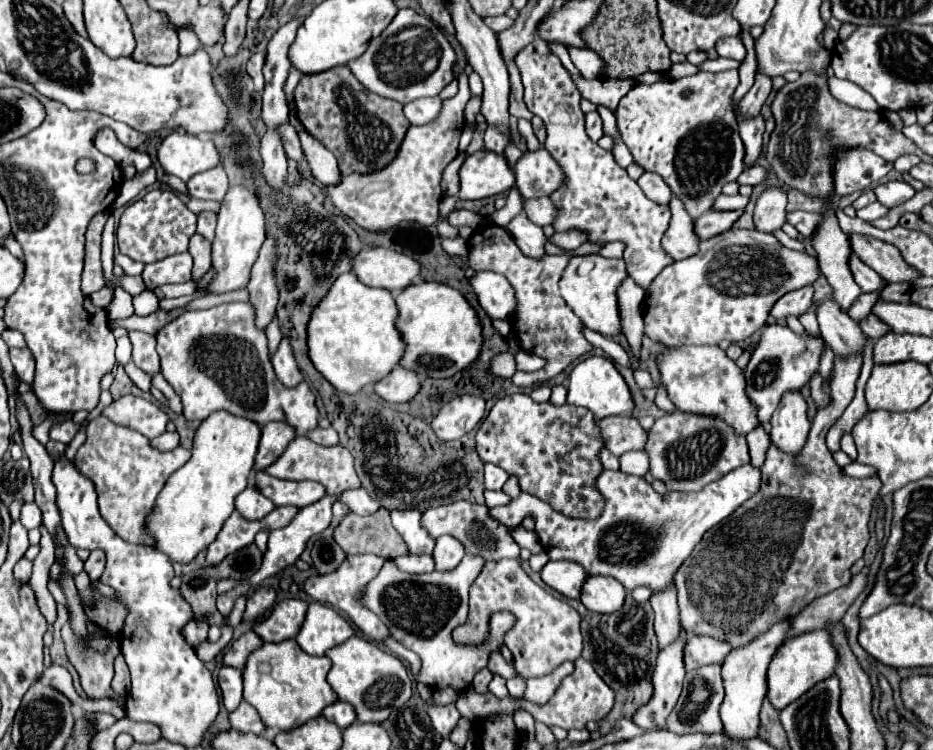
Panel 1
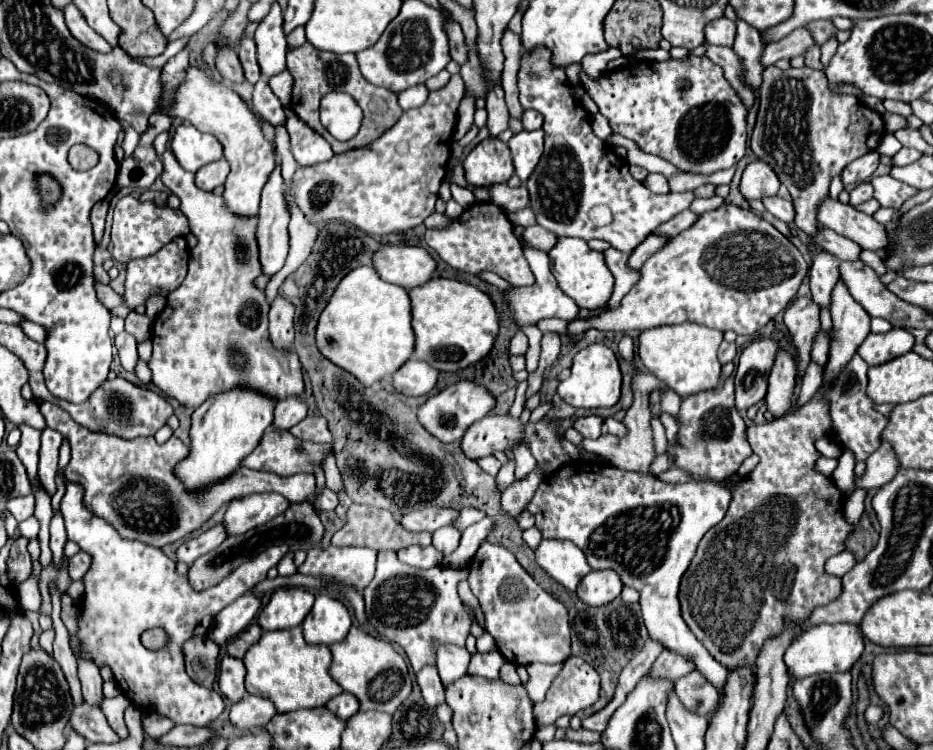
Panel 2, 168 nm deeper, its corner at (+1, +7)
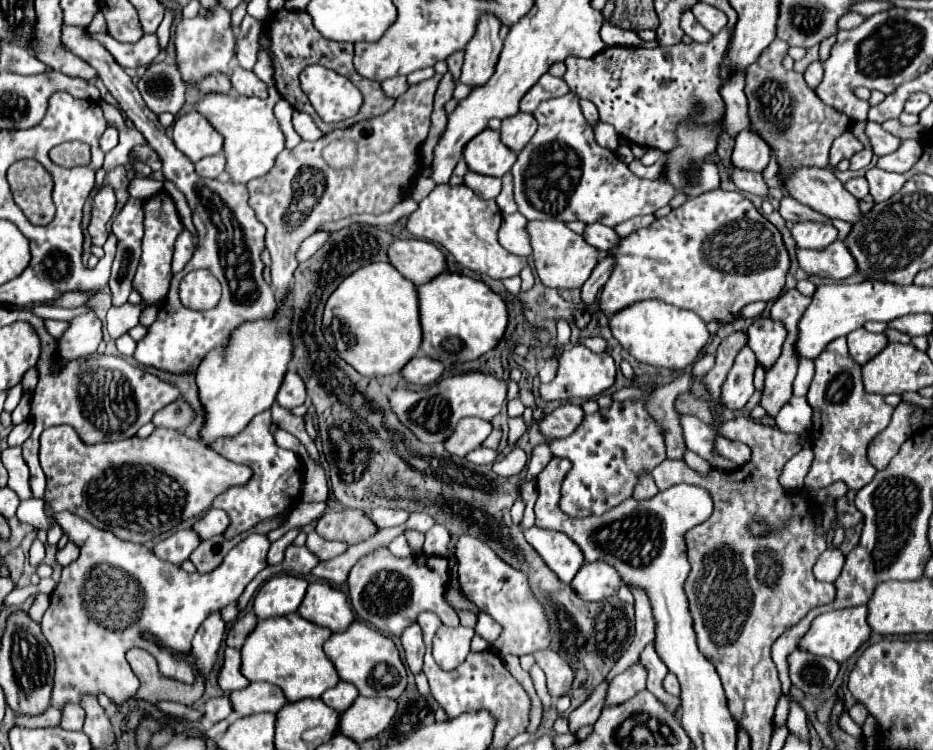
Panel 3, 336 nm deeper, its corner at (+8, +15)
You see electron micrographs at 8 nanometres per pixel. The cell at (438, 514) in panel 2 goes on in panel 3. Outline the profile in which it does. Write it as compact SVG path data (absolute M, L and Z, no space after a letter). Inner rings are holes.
M377 507L373 511L369 511L369 517L373 517L373 521L377 521L377 527L397 527L407 523L409 519L409 511L403 509L393 509L393 507Z

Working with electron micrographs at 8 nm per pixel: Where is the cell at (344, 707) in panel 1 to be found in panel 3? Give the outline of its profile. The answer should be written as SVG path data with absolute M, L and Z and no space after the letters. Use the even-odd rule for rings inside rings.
M339 681L335 687L327 689L327 691L321 695L321 699L323 699L329 707L337 709L339 713L343 713L343 711L347 711L347 709L351 707L351 703L355 701L357 695L359 695L359 691L355 689L355 685L345 683L345 681Z

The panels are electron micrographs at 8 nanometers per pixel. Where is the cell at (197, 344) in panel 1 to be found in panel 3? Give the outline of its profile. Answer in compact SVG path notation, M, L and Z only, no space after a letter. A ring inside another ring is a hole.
M63 25L61 37L65 47L69 47L77 57L87 61L97 71L107 91L117 99L121 111L135 123L135 127L143 133L151 149L161 157L163 177L175 183L175 187L185 195L191 207L193 225L199 237L197 249L189 259L189 263L185 265L185 269L173 277L169 293L163 305L159 305L157 319L149 325L147 335L137 343L135 361L145 367L153 367L175 375L195 373L199 363L211 349L229 345L231 333L239 325L243 325L245 321L269 319L273 317L273 313L277 313L277 301L273 297L273 291L269 283L265 283L261 277L263 263L259 255L265 249L265 225L255 217L255 211L249 205L249 191L245 185L221 183L217 179L205 179L195 173L193 163L179 153L179 149L173 145L173 139L157 121L157 115L147 109L145 101L137 93L137 87L131 81L131 77L125 73L125 69L111 57L111 53L107 53L107 49L97 39L91 39L85 27ZM203 267L219 279L223 287L223 295L217 307L209 311L195 311L179 301L177 291L179 291L181 277L185 277L193 269L203 269Z

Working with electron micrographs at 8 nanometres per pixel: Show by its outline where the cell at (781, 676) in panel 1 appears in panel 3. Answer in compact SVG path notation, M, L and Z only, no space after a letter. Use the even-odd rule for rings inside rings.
M865 605L863 607L849 607L849 609L829 611L829 613L815 617L815 621L811 623L809 631L801 637L797 647L801 651L811 653L811 655L829 657L829 659L843 663L869 639L869 635L871 635L871 629L867 625L867 607Z

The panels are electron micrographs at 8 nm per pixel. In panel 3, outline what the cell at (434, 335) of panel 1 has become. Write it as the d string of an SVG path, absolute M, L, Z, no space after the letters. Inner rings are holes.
M441 273L429 283L417 287L419 317L423 329L421 351L445 365L465 363L493 349L507 327L507 309L503 299L483 281L459 273ZM451 339L451 343L447 343Z

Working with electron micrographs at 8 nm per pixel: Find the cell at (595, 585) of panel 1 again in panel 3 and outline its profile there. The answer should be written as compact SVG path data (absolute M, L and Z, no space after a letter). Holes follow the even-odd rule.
M595 561L585 563L577 571L577 575L571 581L571 587L585 601L601 601L617 595L617 589L621 587L621 577L609 563Z

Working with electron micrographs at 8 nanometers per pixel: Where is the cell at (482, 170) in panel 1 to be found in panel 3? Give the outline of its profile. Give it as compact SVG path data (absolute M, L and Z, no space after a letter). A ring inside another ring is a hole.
M485 129L475 135L463 149L467 167L479 175L503 177L515 163L515 153L507 149L501 139L499 131Z

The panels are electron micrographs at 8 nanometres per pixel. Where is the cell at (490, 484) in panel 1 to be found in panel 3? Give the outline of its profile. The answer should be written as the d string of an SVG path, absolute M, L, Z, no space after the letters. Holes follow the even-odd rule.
M477 447L475 451L471 451L467 455L467 459L471 463L477 463L477 465L489 465L489 463L495 463L497 451L495 449L487 449L487 447Z

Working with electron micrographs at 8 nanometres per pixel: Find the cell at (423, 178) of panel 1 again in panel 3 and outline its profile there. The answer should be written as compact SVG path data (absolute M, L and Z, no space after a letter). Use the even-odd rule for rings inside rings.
M435 75L427 81L421 81L417 85L411 85L407 89L407 93L403 93L393 109L389 109L385 115L361 121L349 129L337 129L325 137L321 137L315 143L299 143L295 149L285 149L279 153L273 169L259 177L249 181L247 189L249 189L249 205L253 205L257 219L267 227L267 237L265 237L265 245L271 253L271 285L275 289L275 299L277 303L285 303L291 287L293 287L293 271L297 269L297 259L295 253L301 245L303 239L307 239L309 235L313 235L317 231L317 227L323 221L337 221L337 219L345 219L351 215L363 215L363 213L371 213L371 215L381 215L391 211L397 203L403 201L405 195L411 193L411 183L417 181L419 173L421 173L421 147L427 139L429 127L431 127L431 113L433 113L433 97L437 93L437 85L441 81L443 75ZM337 139L351 139L357 145L357 161L351 167L345 169L333 169L325 163L323 159L323 149Z

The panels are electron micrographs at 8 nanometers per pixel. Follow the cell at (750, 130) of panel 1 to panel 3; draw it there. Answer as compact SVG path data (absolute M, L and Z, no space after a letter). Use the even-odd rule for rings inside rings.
M685 11L681 15L681 29L685 31L685 35L689 35L695 43L709 43L713 39L711 33L707 33L707 29L703 29L697 19L693 17L691 11Z

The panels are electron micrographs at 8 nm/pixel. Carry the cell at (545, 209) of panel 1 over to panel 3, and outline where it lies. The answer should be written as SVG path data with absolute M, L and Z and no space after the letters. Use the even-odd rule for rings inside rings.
M469 171L465 175L465 183L481 199L495 199L501 193L501 179L497 179L497 177L487 177L487 175L479 175L479 173Z

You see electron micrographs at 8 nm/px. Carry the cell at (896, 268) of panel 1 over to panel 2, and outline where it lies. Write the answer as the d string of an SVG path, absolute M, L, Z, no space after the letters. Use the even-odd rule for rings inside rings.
M826 197L816 213L820 225L852 239L862 249L880 251L884 245L888 245L888 233L884 231L886 227L852 205L844 205L832 197Z

